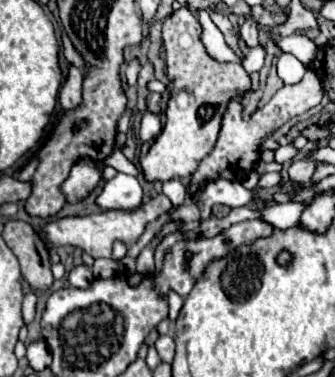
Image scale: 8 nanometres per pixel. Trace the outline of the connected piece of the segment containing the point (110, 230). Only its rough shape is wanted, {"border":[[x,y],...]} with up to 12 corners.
{"border":[[164,194],[132,212],[108,210],[42,226],[48,248],[70,244],[108,258],[166,214]]}

